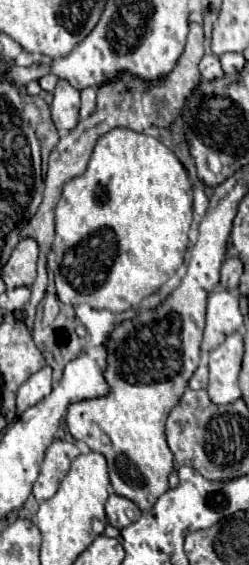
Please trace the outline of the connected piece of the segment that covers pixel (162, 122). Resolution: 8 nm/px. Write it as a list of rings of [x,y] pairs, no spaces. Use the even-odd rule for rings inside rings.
[[[190,23],[188,43],[186,43],[186,49],[184,49],[182,57],[178,59],[176,67],[168,75],[160,77],[158,85],[152,85],[146,79],[140,79],[140,77],[136,77],[136,75],[132,75],[128,71],[122,71],[112,81],[108,81],[108,83],[98,87],[96,111],[88,119],[80,121],[66,135],[62,133],[60,143],[50,153],[48,175],[46,175],[46,181],[44,181],[44,185],[46,185],[44,187],[44,201],[42,201],[38,213],[22,229],[22,237],[32,237],[40,245],[40,271],[38,271],[38,279],[32,285],[32,299],[26,305],[26,325],[28,325],[28,329],[32,329],[36,305],[44,297],[44,291],[46,291],[46,255],[48,255],[48,251],[52,247],[52,239],[54,239],[54,209],[56,209],[56,203],[58,203],[58,199],[62,195],[64,183],[74,179],[74,177],[78,177],[78,175],[82,175],[86,171],[86,165],[90,161],[92,149],[96,145],[96,139],[102,137],[104,133],[108,133],[110,129],[130,127],[134,131],[142,131],[146,127],[150,127],[150,125],[154,125],[154,127],[170,127],[172,125],[172,121],[182,113],[182,105],[184,105],[186,97],[200,83],[198,63],[200,63],[200,57],[204,55],[202,41],[204,41],[202,25],[200,23]]]

